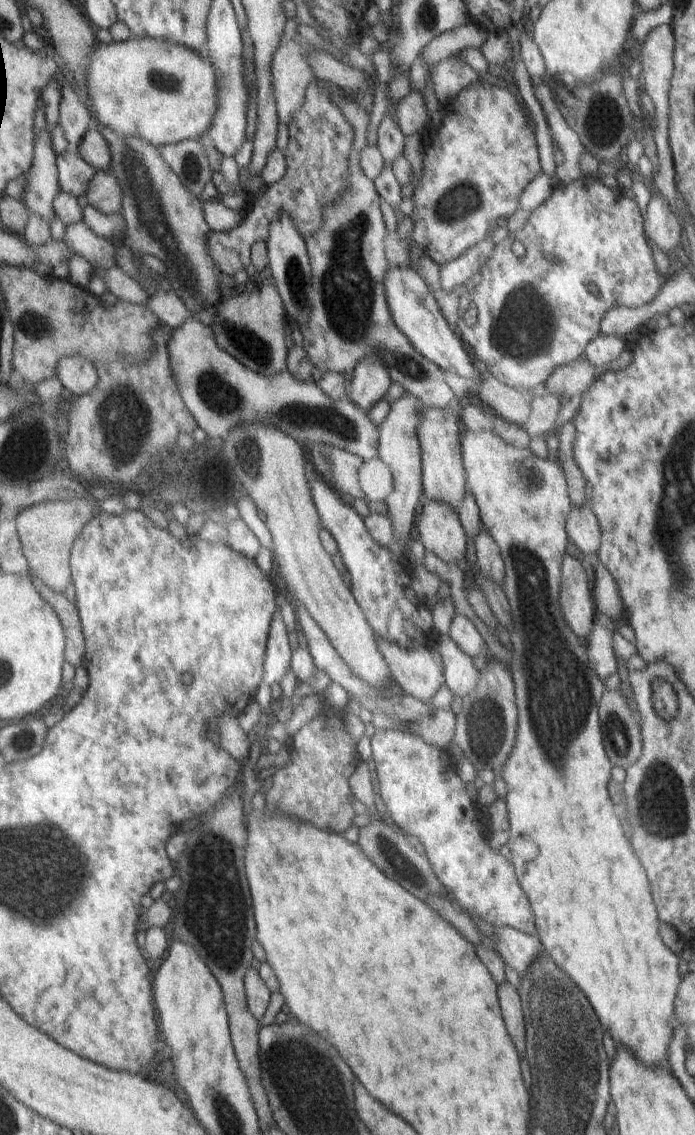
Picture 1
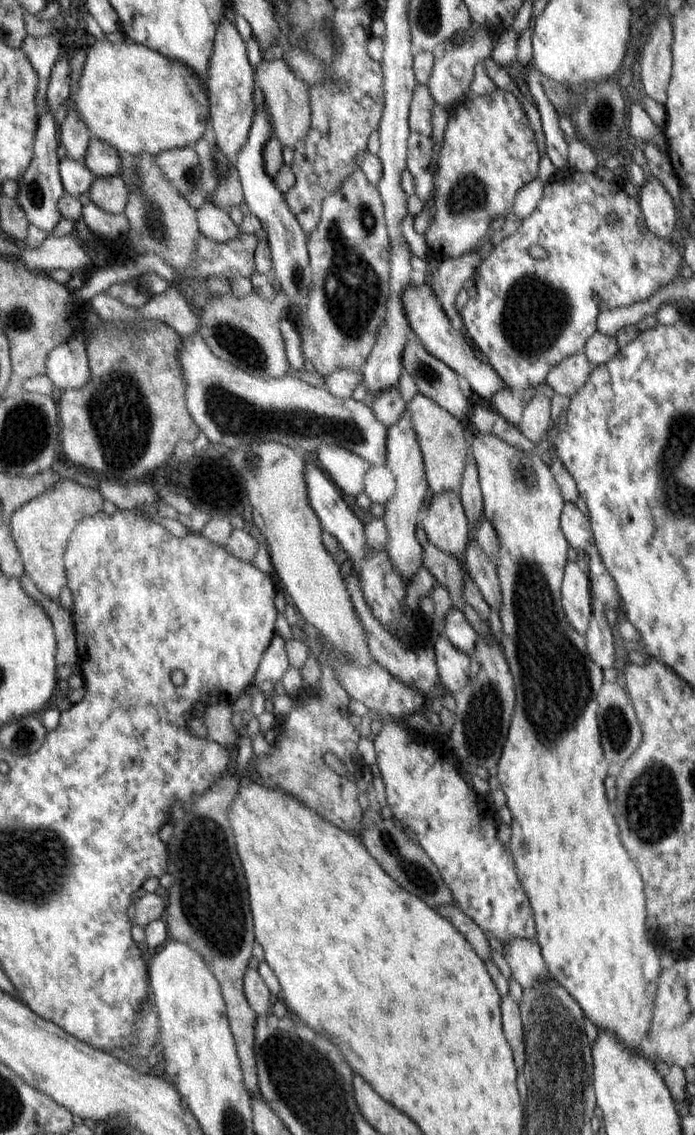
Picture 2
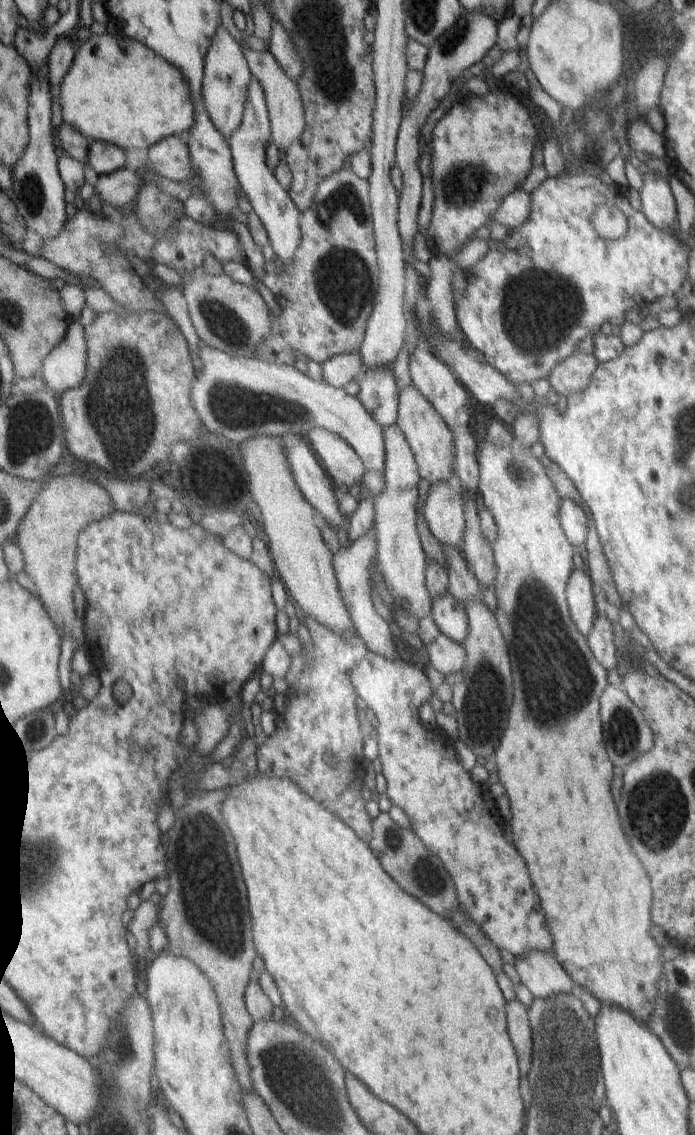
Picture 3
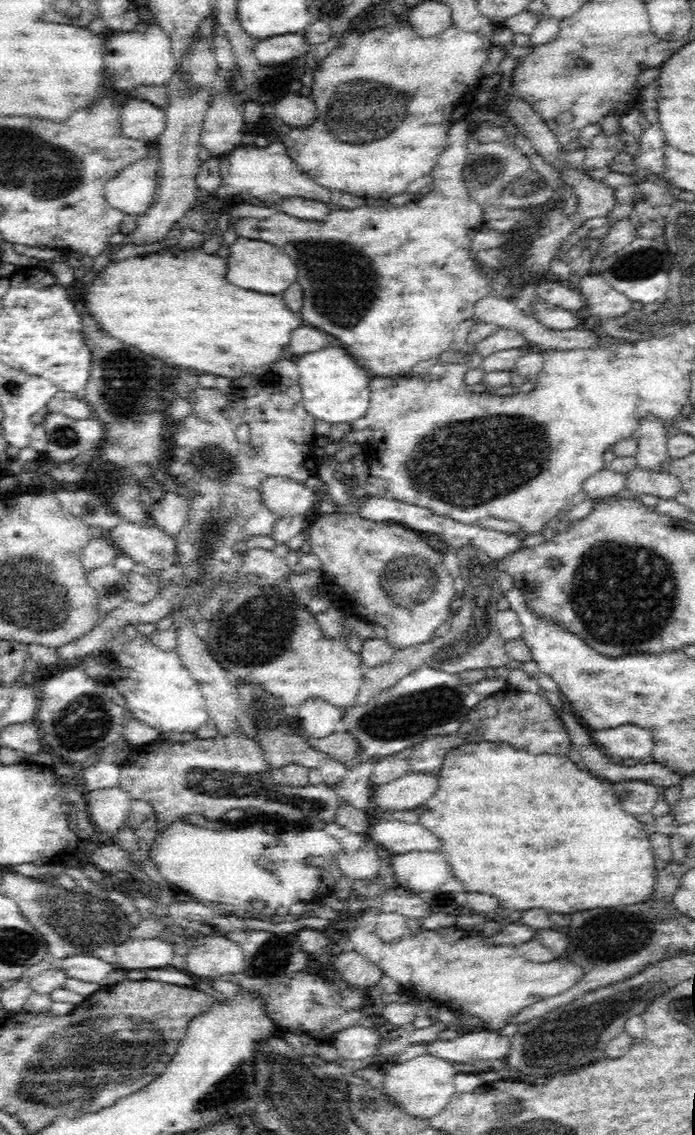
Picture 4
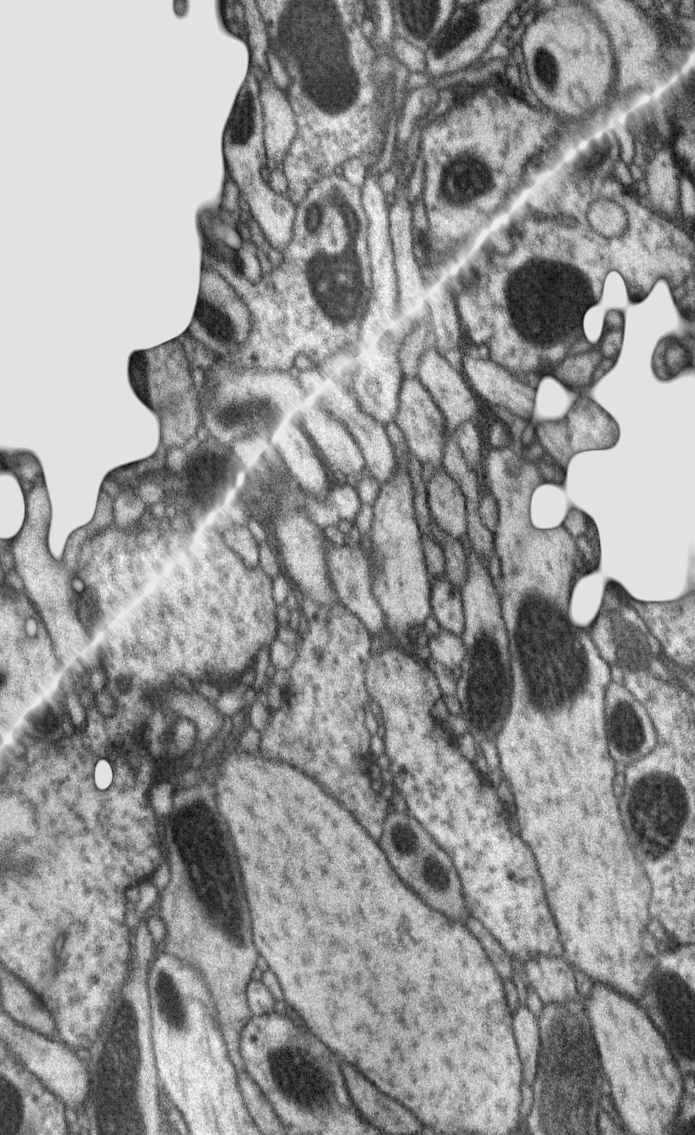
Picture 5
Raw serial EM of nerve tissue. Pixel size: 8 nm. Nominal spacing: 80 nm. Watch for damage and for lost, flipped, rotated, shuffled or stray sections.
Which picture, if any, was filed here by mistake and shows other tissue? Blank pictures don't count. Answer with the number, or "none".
4

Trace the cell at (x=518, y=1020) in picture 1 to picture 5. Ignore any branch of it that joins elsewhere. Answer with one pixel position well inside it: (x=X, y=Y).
(x=526, y=1028)

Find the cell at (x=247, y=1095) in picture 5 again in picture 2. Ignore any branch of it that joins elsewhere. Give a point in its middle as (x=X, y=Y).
(x=270, y=1129)

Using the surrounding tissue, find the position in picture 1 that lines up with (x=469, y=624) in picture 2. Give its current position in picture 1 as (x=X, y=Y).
(x=468, y=621)

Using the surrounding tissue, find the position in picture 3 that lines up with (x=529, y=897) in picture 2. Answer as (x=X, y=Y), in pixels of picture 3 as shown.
(x=533, y=894)

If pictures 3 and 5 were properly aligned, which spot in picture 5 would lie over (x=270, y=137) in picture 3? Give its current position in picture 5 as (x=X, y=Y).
(x=266, y=141)

